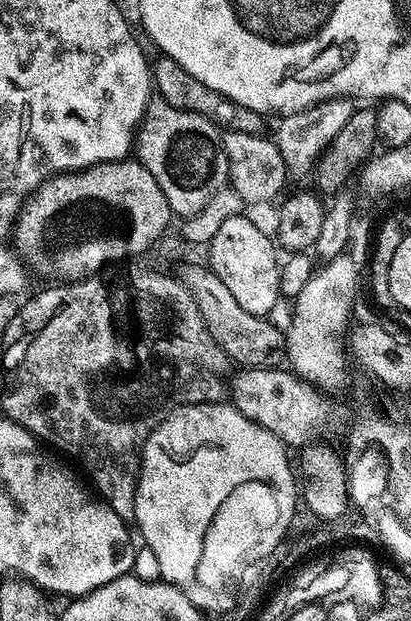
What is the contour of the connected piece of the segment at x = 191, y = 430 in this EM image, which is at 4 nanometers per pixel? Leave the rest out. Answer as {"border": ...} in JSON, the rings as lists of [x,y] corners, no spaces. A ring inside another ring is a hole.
{"border":[[[225,402],[180,406],[166,416],[159,428],[152,430],[145,447],[141,449],[141,476],[137,481],[135,496],[135,526],[141,529],[140,541],[155,552],[164,581],[178,586],[179,580],[183,580],[183,566],[187,562],[195,564],[197,570],[197,550],[201,556],[203,524],[219,524],[219,506],[225,502],[221,496],[231,486],[241,486],[237,482],[241,482],[241,478],[251,478],[255,470],[259,478],[275,478],[277,482],[285,480],[287,474],[295,474],[288,453],[290,451],[285,443],[267,432],[267,428],[247,420],[247,416],[243,416],[236,406]]]}

